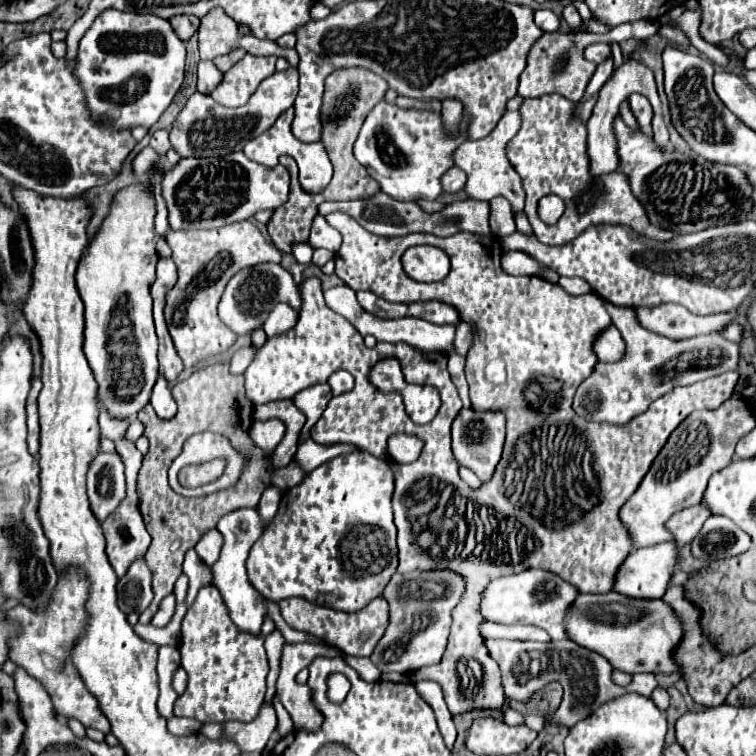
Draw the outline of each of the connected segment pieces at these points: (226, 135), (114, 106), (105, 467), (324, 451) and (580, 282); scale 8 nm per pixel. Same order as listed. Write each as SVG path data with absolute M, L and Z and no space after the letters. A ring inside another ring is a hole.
M293 67L285 71L275 71L271 77L263 79L249 101L237 109L217 105L209 95L193 93L171 127L169 139L173 149L181 157L219 157L241 151L247 141L265 133L277 121L277 117L293 105L299 85L297 79L299 75Z
M107 9L79 41L75 77L83 87L87 109L97 125L115 129L153 127L183 83L185 43L167 19L157 15L127 15Z
M99 451L99 455L95 455L87 471L87 495L91 511L99 521L105 521L105 517L121 503L125 497L125 475L117 453Z
M313 439L299 440L298 449L295 461L306 473L313 471L315 467L319 467L321 463L325 463L325 461L329 461L333 457L359 451L355 445L319 445Z
M561 277L559 279L559 285L567 291L567 293L573 293L573 295L581 295L581 293L589 293L591 287L585 279L581 277Z

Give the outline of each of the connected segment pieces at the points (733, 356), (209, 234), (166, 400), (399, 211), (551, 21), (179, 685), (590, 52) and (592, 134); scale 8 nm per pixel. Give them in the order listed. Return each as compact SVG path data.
M605 301L611 321L625 339L627 355L613 365L597 365L595 371L579 385L573 401L573 409L579 417L595 423L625 425L637 415L645 413L651 401L665 395L679 385L691 385L695 381L707 379L709 375L721 375L723 371L733 371L739 357L739 345L723 339L721 335L699 335L689 339L669 339L647 331L637 323L633 309L611 305Z
M239 221L221 229L169 231L167 243L173 249L173 261L179 271L175 287L165 297L165 321L185 369L209 355L225 353L237 339L217 317L217 303L227 281L241 269L259 263L281 263L281 251L267 243L251 221Z
M157 379L155 387L153 387L153 395L151 395L151 405L155 409L155 413L159 415L159 419L171 419L177 413L177 403L171 395L169 383L165 379Z
M377 193L371 199L353 199L353 201L329 201L319 205L319 215L329 215L335 211L343 211L351 215L359 225L363 225L367 231L383 237L399 237L407 233L433 233L437 237L449 237L457 231L471 231L477 235L493 235L489 229L489 203L487 201L455 201L449 203L439 213L425 213L417 203L407 201L395 201L385 193Z
M537 9L535 11L535 23L543 29L543 31L557 31L559 27L559 17L549 11L549 9Z
M179 667L179 669L173 673L171 685L173 685L173 689L177 691L177 695L181 695L181 693L185 691L185 687L187 687L187 673L185 673L183 667Z
M593 43L585 49L585 59L591 63L595 61L597 65L601 65L609 55L611 55L611 47L605 43Z
M627 61L623 63L615 73L613 77L601 87L599 91L599 99L597 99L597 105L593 109L593 115L587 123L587 129L589 129L589 137L587 137L587 155L589 155L589 171L593 177L599 177L599 175L607 175L607 173L613 173L617 169L617 141L615 141L615 135L613 135L613 117L617 115L617 109L621 105L621 101L625 99L625 95L631 95L631 93L641 93L645 95L653 109L655 109L655 119L653 119L653 139L659 147L667 149L669 145L669 133L667 133L667 127L663 123L663 117L661 117L661 101L659 101L659 95L657 95L657 87L655 87L655 79L653 79L653 73L651 69L647 69L641 61Z

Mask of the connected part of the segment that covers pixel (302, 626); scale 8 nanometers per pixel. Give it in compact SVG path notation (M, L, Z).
M291 597L280 601L278 605L282 617L292 628L307 631L315 637L321 637L329 645L345 651L347 655L357 655L357 657L369 657L371 655L377 641L383 637L385 627L387 627L387 619L389 619L389 607L381 597L373 599L367 607L359 609L357 613L335 611L335 609L329 609L323 605L309 603L303 597Z

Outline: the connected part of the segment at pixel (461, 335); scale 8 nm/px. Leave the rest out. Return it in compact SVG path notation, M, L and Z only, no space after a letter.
M459 323L455 337L457 337L455 339L455 349L461 355L465 355L471 349L471 343L473 343L473 327L471 327L471 323Z

